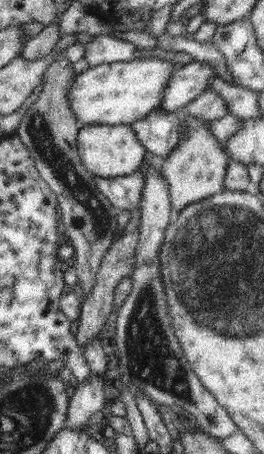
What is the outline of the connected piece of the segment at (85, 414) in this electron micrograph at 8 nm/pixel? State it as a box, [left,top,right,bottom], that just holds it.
[66,374,110,431]

